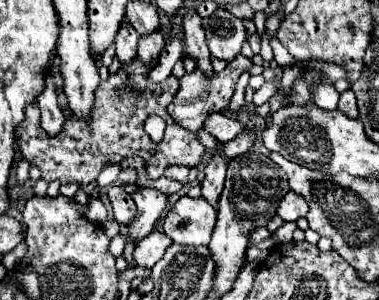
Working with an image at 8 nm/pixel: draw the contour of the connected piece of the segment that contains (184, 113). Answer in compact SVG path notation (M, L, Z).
M238 53L238 55L226 65L226 69L224 69L222 73L214 75L214 81L210 81L210 85L202 85L202 75L200 75L198 71L186 73L186 75L180 79L180 89L178 89L178 93L174 95L174 101L168 105L170 117L172 117L174 121L178 121L178 125L186 127L188 131L200 131L202 125L204 125L204 119L206 119L210 113L214 113L214 111L224 111L224 109L228 107L228 103L230 103L230 99L232 99L232 95L234 95L234 87L236 87L236 83L238 83L238 77L240 77L246 69L250 69L252 75L262 73L262 67L252 65L250 59L246 59L242 53Z

